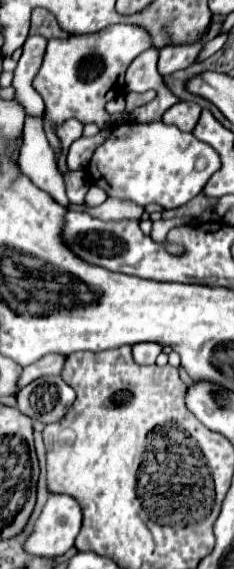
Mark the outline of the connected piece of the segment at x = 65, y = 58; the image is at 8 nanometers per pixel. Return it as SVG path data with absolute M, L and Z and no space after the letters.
M116 24L116 26L108 26L108 30L102 30L100 34L90 34L88 38L84 36L68 36L64 40L48 40L46 52L44 52L44 60L42 66L34 78L34 90L44 98L46 104L46 114L44 114L44 130L46 136L50 140L50 146L56 150L56 156L60 154L60 140L54 134L54 126L62 124L68 118L76 118L82 124L96 124L98 128L104 128L110 124L110 114L104 110L106 102L120 96L122 92L122 82L124 82L124 74L130 66L130 62L140 56L144 50L152 48L152 40L148 38L148 34L144 34L142 28L138 26L126 26L126 24Z

